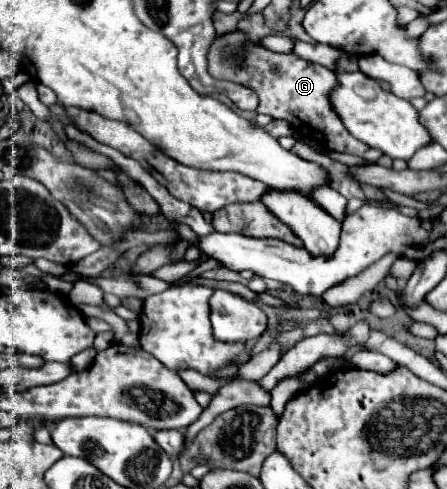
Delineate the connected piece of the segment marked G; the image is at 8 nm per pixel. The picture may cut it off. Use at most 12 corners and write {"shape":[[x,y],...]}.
{"shape":[[241,31],[217,37],[209,73],[255,91],[257,111],[303,139],[373,163],[331,109],[337,75]]}

